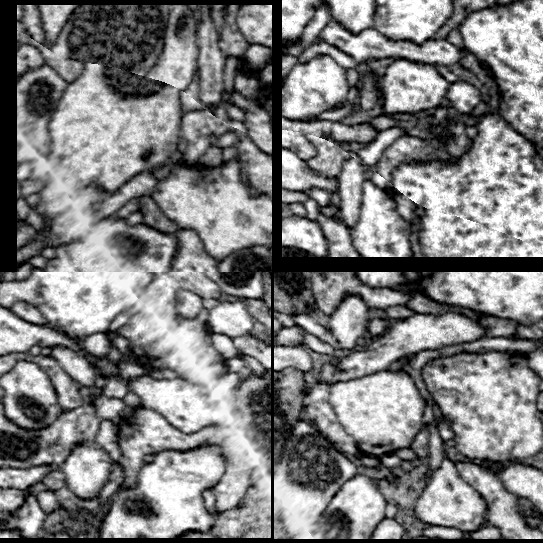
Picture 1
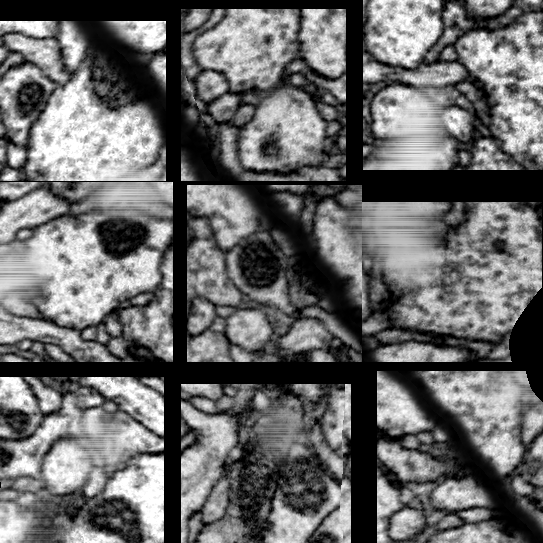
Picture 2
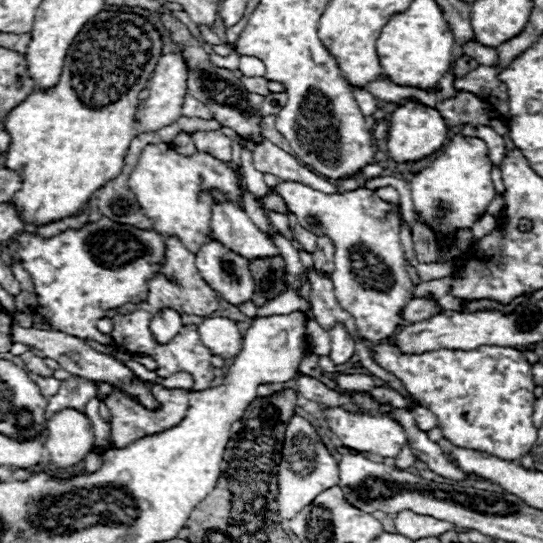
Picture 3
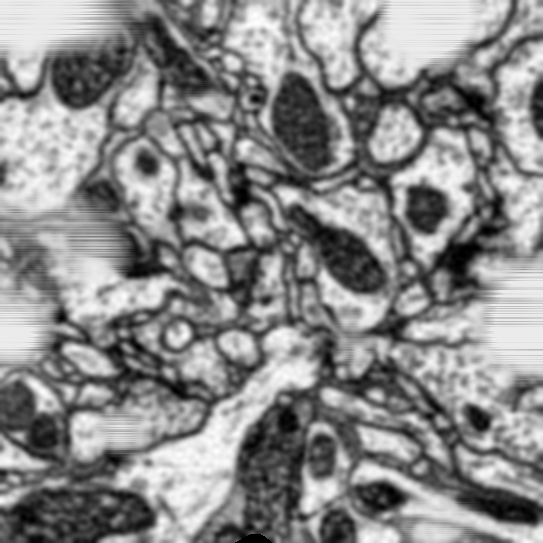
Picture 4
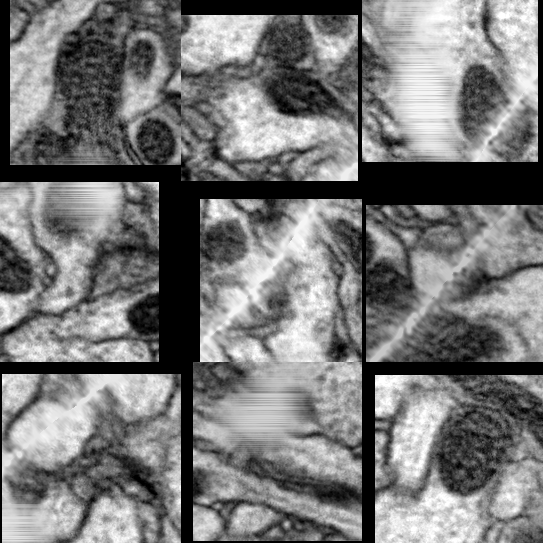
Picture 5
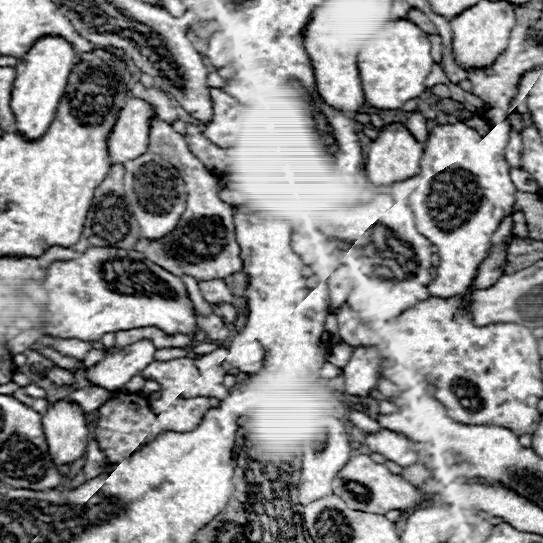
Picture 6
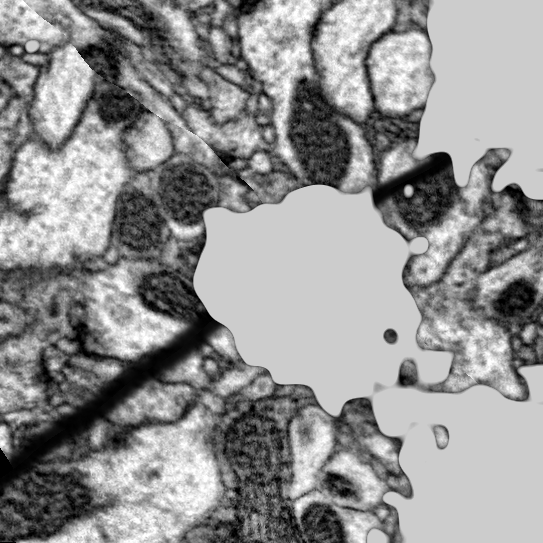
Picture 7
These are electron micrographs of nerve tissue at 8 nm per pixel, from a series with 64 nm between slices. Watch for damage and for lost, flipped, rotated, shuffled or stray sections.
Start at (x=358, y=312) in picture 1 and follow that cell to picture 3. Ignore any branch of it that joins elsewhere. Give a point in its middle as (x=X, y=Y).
(x=342, y=344)

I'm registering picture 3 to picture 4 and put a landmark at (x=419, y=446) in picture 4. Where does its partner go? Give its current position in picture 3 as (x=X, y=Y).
(x=401, y=441)

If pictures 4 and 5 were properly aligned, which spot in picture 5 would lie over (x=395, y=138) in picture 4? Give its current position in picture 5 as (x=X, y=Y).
(x=60, y=509)

